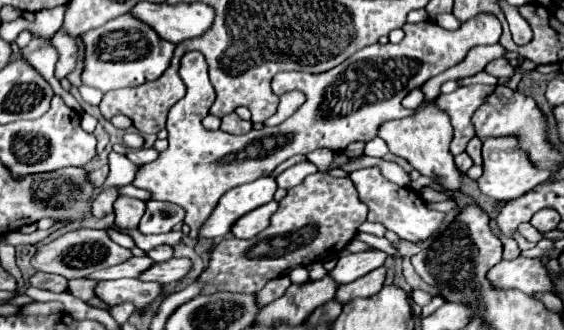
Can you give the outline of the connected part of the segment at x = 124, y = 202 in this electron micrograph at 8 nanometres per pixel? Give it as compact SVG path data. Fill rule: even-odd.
M119 196L115 200L115 228L117 230L135 230L139 220L145 214L145 202L129 196Z

